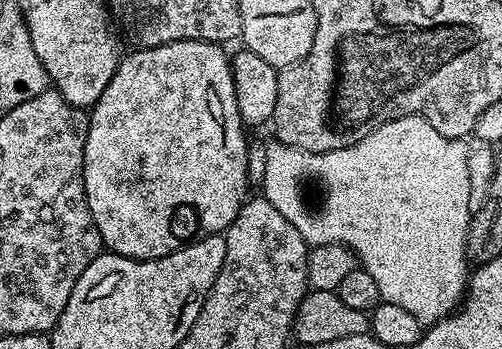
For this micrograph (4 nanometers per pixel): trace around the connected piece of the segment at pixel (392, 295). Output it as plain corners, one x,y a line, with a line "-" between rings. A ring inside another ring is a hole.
409,115
403,119
393,119
384,125
380,125
372,133
368,133
368,137
356,141
356,145
348,145
344,149
332,149
324,153
301,151
277,141
270,141
267,142
267,156
265,158
263,179
260,184
260,190
262,190
260,195
261,198
267,199
286,220
292,221
292,225
296,225
296,233
300,233
300,237
304,237
304,241
310,247
328,245
329,243
344,245
353,253
355,260
357,260
360,266
368,273
372,273
376,286
380,288
380,297
383,303
400,305
400,309
404,309
407,313
412,313
412,317
416,317
416,321
420,321
423,325
433,325
439,323
447,315
453,315
466,293
466,284
468,282
468,267
466,271
466,263
468,264
466,238
470,228
469,222
466,222
466,220
469,220
471,216
468,211
468,159
471,148
469,146
465,147
466,145
461,139
449,139
440,133
436,133
436,129
432,129
432,125
428,125
428,121
422,118
421,115
-
309,179
318,179
319,185
322,186
322,208
319,211
313,211
306,204
306,182

